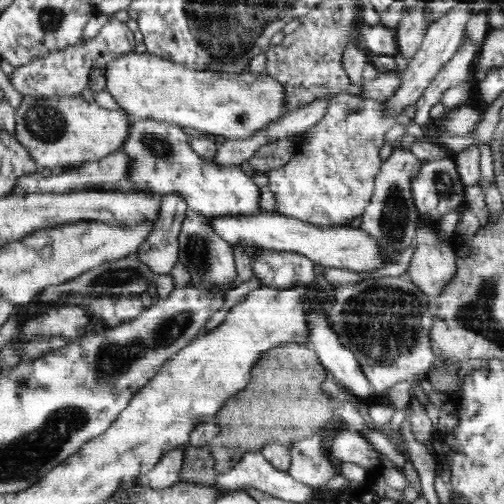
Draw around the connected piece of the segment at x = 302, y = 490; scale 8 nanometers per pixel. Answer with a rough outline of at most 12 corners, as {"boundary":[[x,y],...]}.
{"boundary":[[261,451],[219,473],[220,490],[254,488],[308,502],[314,487],[276,470]]}

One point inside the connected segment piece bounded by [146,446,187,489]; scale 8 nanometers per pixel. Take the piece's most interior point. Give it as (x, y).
(166, 473)

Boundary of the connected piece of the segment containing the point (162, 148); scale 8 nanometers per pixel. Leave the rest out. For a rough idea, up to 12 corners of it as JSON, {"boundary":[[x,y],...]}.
{"boundary":[[132,120],[121,151],[137,190],[179,194],[208,217],[263,212],[237,166],[214,166],[186,132]]}

